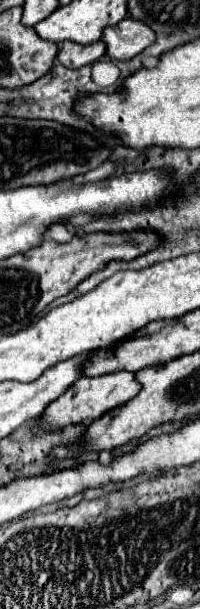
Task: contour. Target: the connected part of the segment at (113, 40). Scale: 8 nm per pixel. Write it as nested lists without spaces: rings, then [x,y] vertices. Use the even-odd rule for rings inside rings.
[[[125,17],[123,21],[119,21],[119,25],[105,29],[101,39],[107,45],[105,55],[109,59],[129,61],[155,41],[155,33],[151,33],[151,29],[147,29],[147,25],[143,25],[141,21]]]

